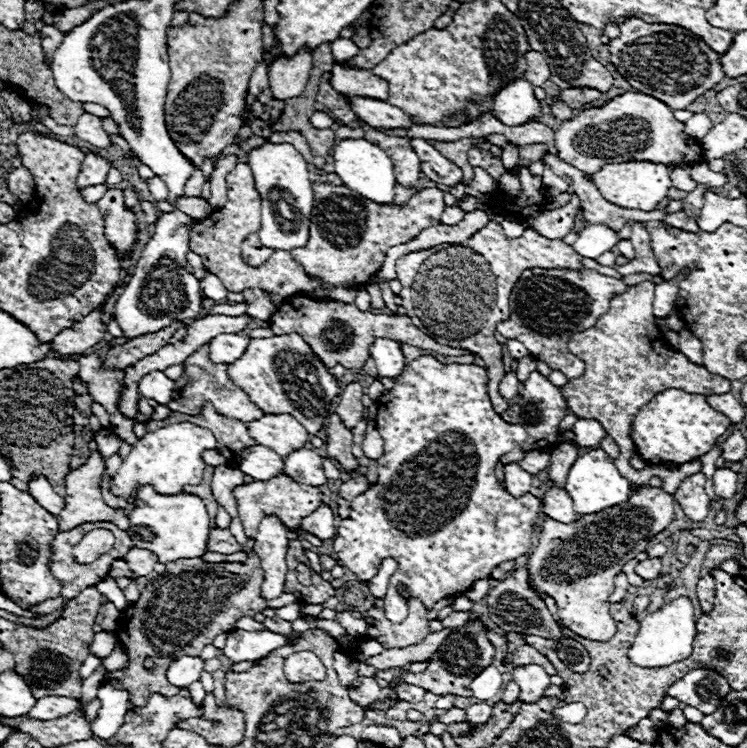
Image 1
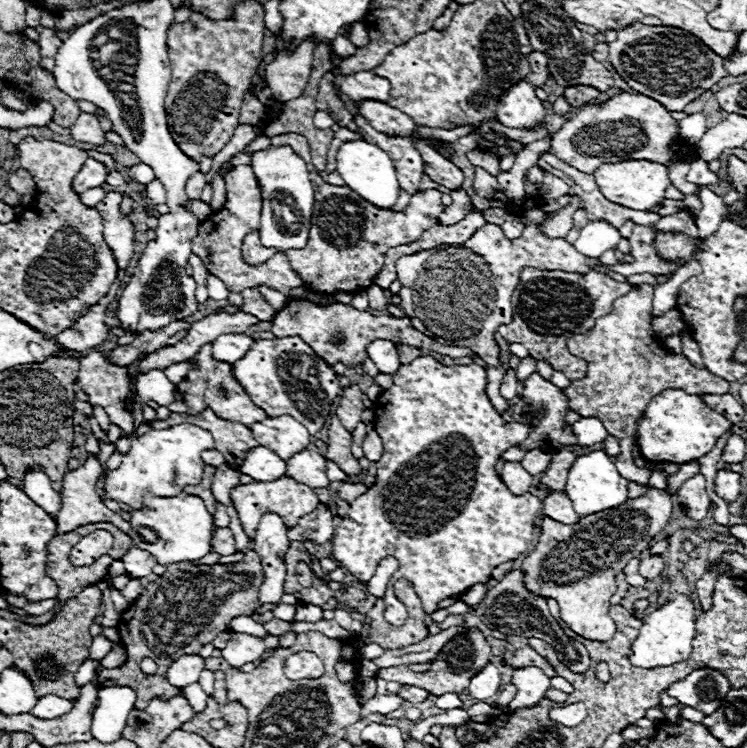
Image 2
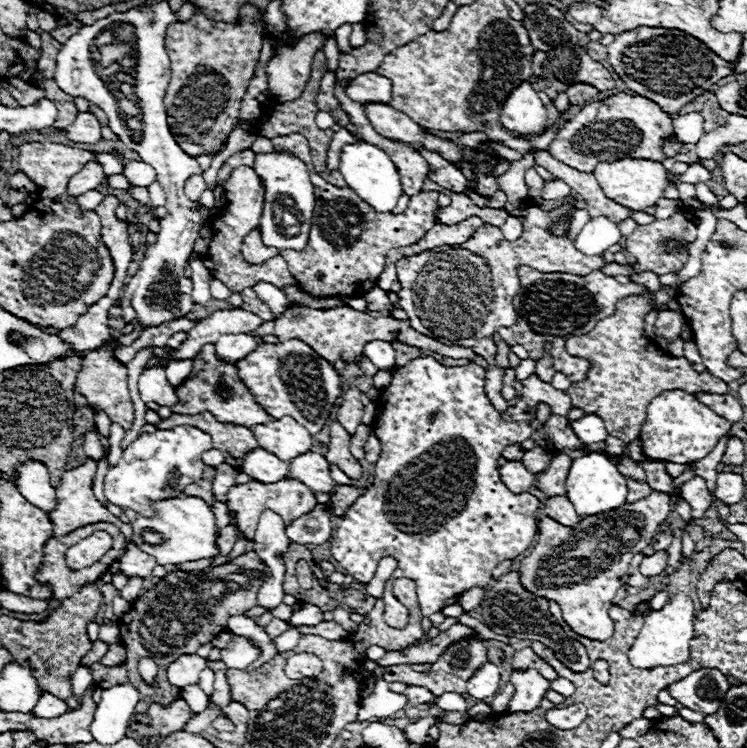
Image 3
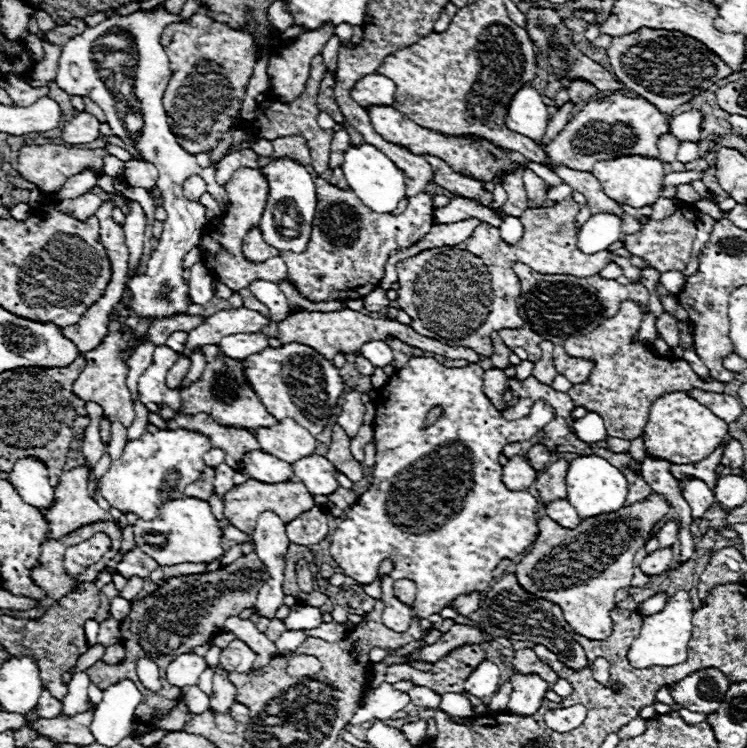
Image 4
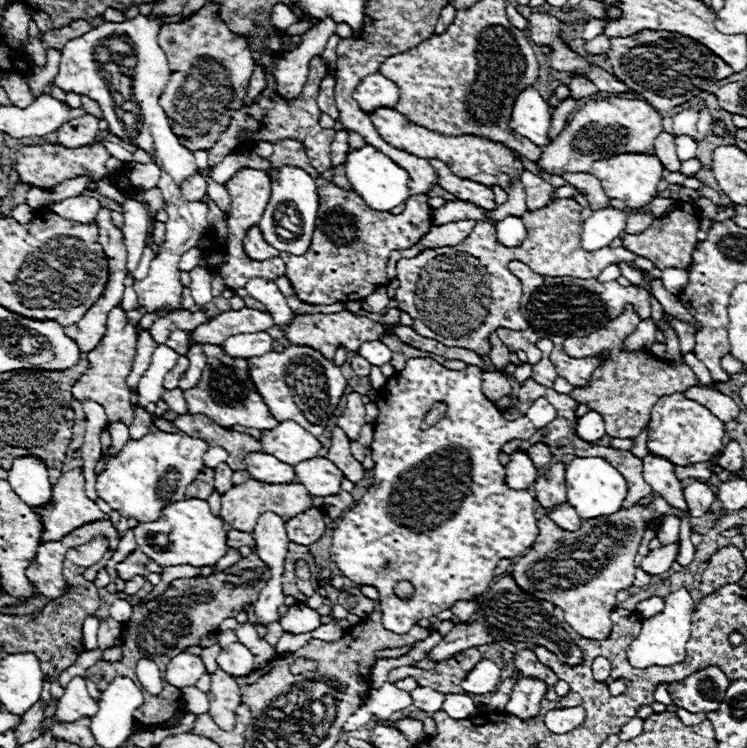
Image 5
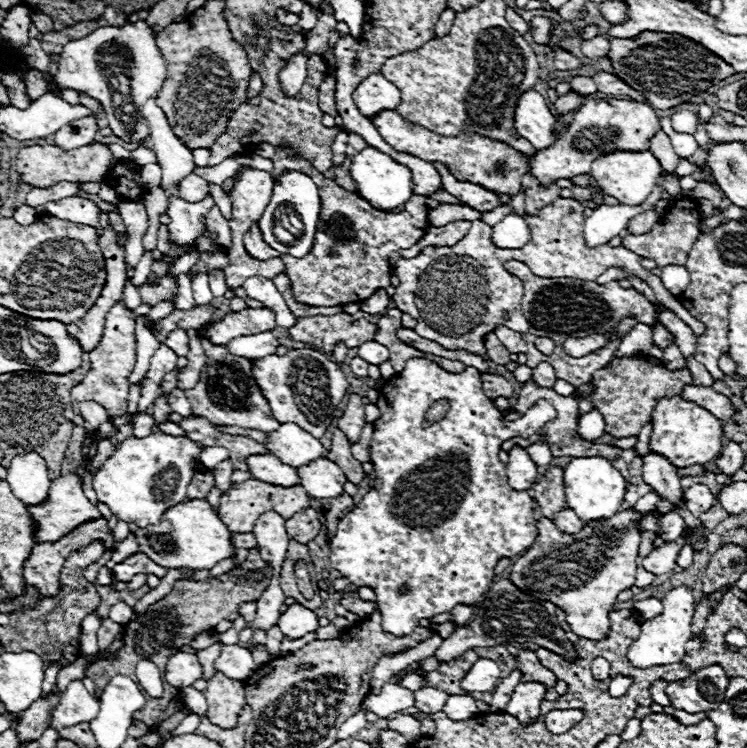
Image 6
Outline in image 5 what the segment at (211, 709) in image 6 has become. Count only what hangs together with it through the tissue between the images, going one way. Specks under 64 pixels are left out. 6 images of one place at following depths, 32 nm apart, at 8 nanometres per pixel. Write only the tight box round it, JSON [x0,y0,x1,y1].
[208,670,240,731]

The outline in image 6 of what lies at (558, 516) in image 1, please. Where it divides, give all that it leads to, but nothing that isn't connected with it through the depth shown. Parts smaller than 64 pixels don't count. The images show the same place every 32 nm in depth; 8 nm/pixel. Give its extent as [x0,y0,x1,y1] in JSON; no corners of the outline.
[554,506,584,534]

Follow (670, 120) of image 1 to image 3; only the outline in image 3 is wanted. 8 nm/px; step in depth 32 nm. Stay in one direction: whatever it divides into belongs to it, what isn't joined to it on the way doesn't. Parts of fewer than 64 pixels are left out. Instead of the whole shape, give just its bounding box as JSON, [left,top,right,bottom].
[548,92,674,174]

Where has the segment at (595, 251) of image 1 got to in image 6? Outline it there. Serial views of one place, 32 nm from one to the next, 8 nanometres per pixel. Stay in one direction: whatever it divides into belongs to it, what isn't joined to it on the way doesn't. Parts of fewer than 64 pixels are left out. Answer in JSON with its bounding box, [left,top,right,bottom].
[584,186,664,248]

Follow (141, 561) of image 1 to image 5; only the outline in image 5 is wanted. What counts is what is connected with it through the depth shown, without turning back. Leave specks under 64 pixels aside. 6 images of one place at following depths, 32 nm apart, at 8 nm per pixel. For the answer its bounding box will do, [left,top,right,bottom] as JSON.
[116,550,162,580]

